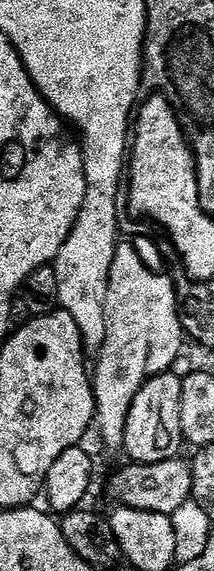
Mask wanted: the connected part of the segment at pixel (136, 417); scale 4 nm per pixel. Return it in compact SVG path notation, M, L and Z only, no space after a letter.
M177 371L161 372L146 383L136 394L126 419L124 452L135 464L159 464L175 459L184 448L180 430L180 390L182 376Z

